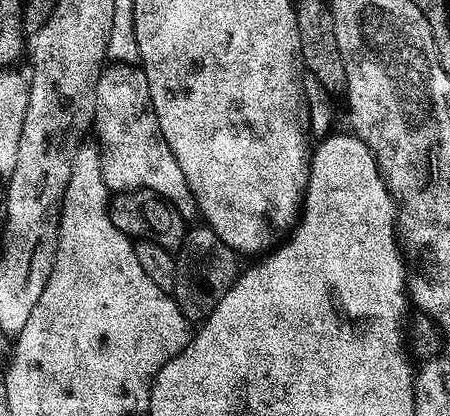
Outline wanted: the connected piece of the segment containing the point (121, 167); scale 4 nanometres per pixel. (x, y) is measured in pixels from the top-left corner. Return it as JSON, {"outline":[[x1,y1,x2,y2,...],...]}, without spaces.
{"outline":[[118,64,102,70,97,85,95,134,101,137,101,170,109,191,150,190,169,201,185,219,198,217,197,201,187,184,187,176,183,176,183,168,179,168,175,152,171,152,167,140,163,140,144,70,136,65]]}

